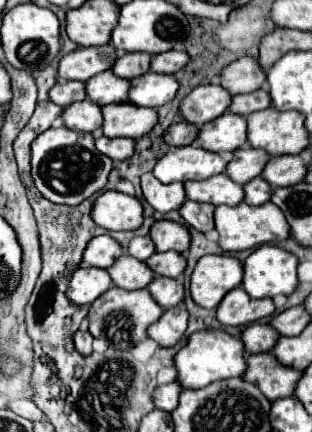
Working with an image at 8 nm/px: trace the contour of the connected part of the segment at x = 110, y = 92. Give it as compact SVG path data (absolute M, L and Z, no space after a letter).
M111 70L97 74L95 78L89 78L85 82L87 98L97 102L99 106L113 102L127 102L127 90L129 90L129 80L117 78Z

